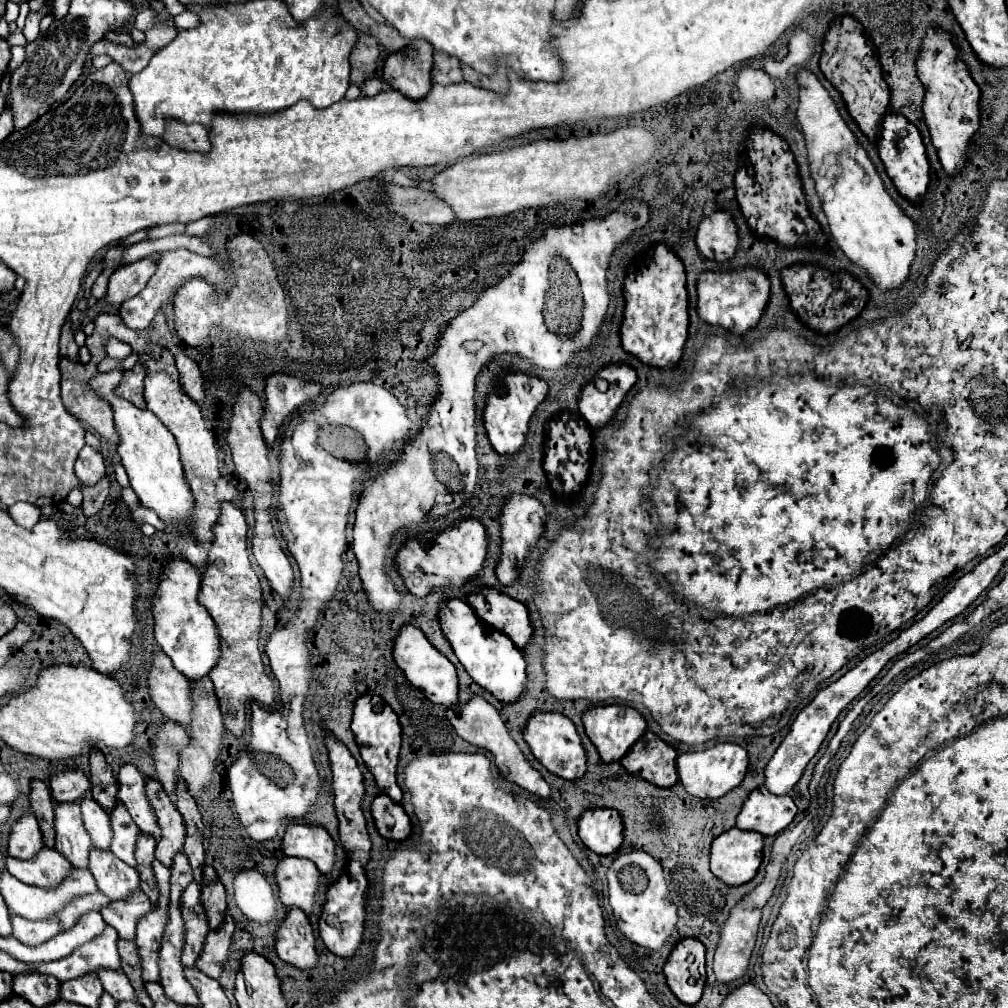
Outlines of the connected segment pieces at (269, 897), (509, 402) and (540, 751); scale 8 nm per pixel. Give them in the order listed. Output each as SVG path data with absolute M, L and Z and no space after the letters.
M238 873L234 893L236 905L250 921L262 925L276 921L276 893L260 873Z
M504 373L502 379L504 379L506 391L502 395L492 393L486 399L484 427L488 431L488 439L490 439L492 447L496 449L496 453L512 457L522 451L522 447L526 443L530 419L532 419L534 411L538 409L538 405L544 403L544 399L548 395L548 385L546 385L546 381L542 381L538 377L524 375L524 373Z
M540 713L540 715L532 715L532 719L528 721L528 727L524 731L524 739L530 745L536 761L540 765L544 765L550 773L568 779L568 781L576 781L582 779L586 775L586 751L582 747L582 741L576 733L574 723L560 715L560 713Z

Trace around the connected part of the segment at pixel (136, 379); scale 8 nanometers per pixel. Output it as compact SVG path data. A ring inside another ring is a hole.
M138 361L130 371L122 373L122 381L116 385L116 395L130 401L132 405L146 409L146 401L144 401L144 375L146 375L146 367L142 361Z

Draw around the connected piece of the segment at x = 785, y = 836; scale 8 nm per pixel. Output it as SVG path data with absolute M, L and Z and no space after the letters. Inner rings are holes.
M824 753L822 759L818 759L818 763L816 763L816 767L814 767L814 777L812 777L812 781L810 781L812 805L810 805L810 809L808 809L808 813L806 813L806 819L802 819L794 829L782 831L782 833L776 837L774 849L772 849L772 861L766 865L766 877L764 877L764 881L762 881L752 893L748 893L748 895L730 911L728 921L724 923L724 927L722 927L722 931L720 931L720 941L718 941L718 949L716 949L716 963L714 963L714 973L716 973L716 979L718 979L720 983L732 983L732 981L740 979L740 977L746 973L746 969L748 969L750 955L752 955L752 949L754 949L754 943L756 943L758 925L760 925L760 919L762 919L762 907L764 907L764 905L768 903L768 899L772 897L774 887L776 887L776 883L778 883L778 879L780 879L782 865L784 865L786 857L790 855L794 843L796 843L798 837L802 835L804 827L806 827L806 825L816 817L816 813L818 813L818 793L816 793L816 789L818 789L820 777L822 777L824 767L826 767L826 763L830 761L830 757L832 757L830 753Z

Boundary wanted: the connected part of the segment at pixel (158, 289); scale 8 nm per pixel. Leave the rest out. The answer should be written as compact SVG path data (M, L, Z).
M176 249L176 251L162 251L160 253L160 259L156 261L156 271L154 275L150 277L148 285L140 291L140 295L128 299L122 303L120 307L120 317L124 321L126 327L130 329L148 329L152 319L162 311L162 305L166 301L172 301L172 297L176 295L176 291L190 279L204 279L208 281L214 289L218 291L228 291L232 285L234 285L234 279L230 277L230 273L224 269L224 265L220 265L218 261L214 261L212 257L204 257L204 255L198 255L194 251L188 251L188 249Z

